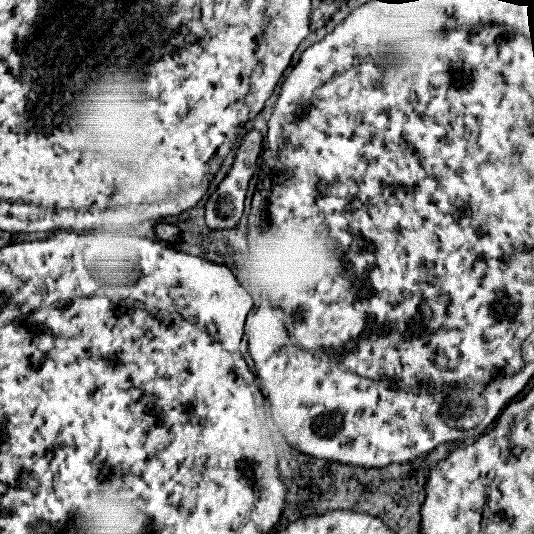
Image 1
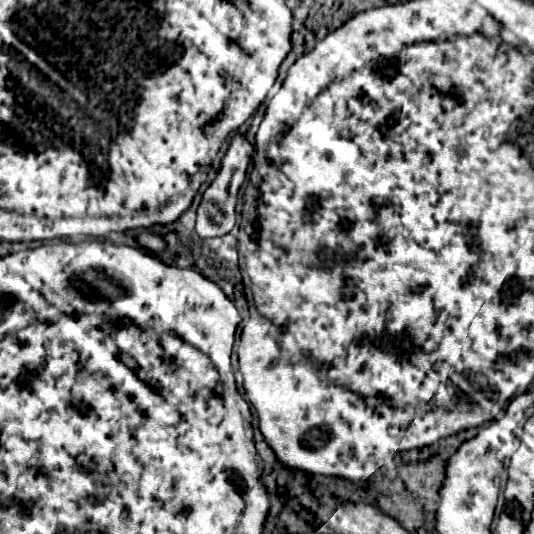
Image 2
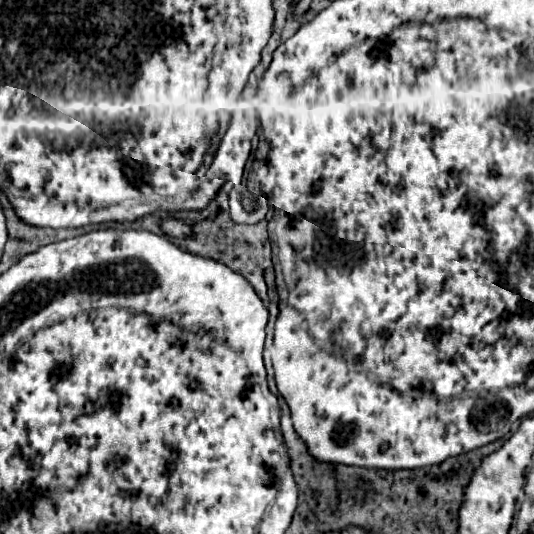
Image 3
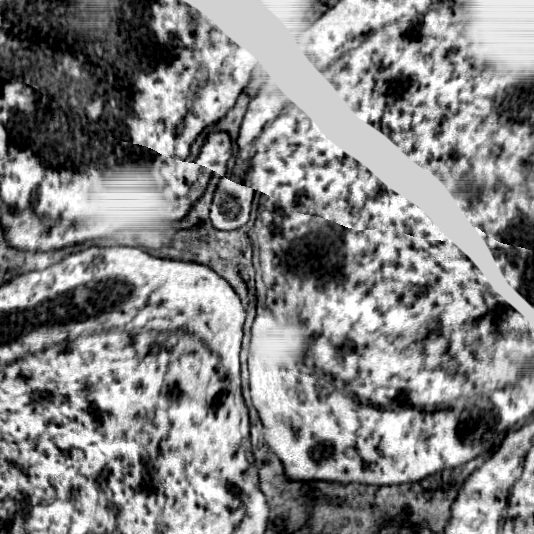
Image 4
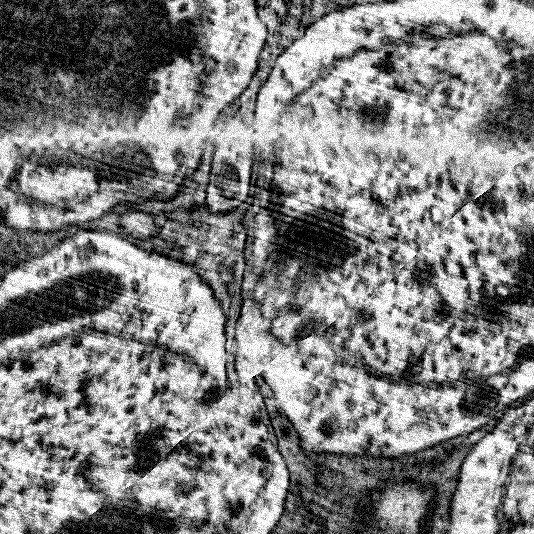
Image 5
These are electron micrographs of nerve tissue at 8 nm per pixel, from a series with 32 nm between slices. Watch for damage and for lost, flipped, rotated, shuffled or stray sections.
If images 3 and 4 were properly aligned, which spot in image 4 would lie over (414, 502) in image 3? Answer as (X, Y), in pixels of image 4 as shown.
(398, 519)

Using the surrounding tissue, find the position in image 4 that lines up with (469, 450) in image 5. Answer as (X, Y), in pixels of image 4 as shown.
(466, 481)

